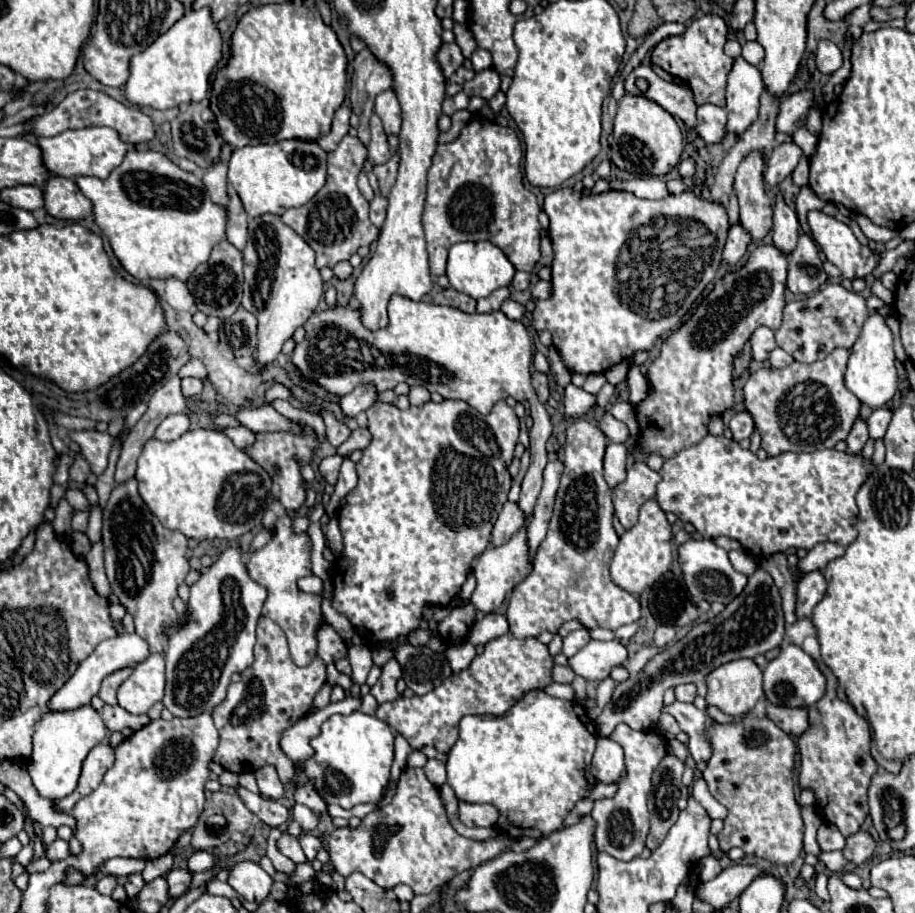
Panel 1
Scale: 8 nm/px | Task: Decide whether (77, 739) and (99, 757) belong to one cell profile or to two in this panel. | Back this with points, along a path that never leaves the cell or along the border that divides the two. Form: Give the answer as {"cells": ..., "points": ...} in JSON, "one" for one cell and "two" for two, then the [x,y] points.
{"cells":"two","points":[[57,801],[74,793],[80,779],[84,760],[88,757],[90,750],[108,740]]}

